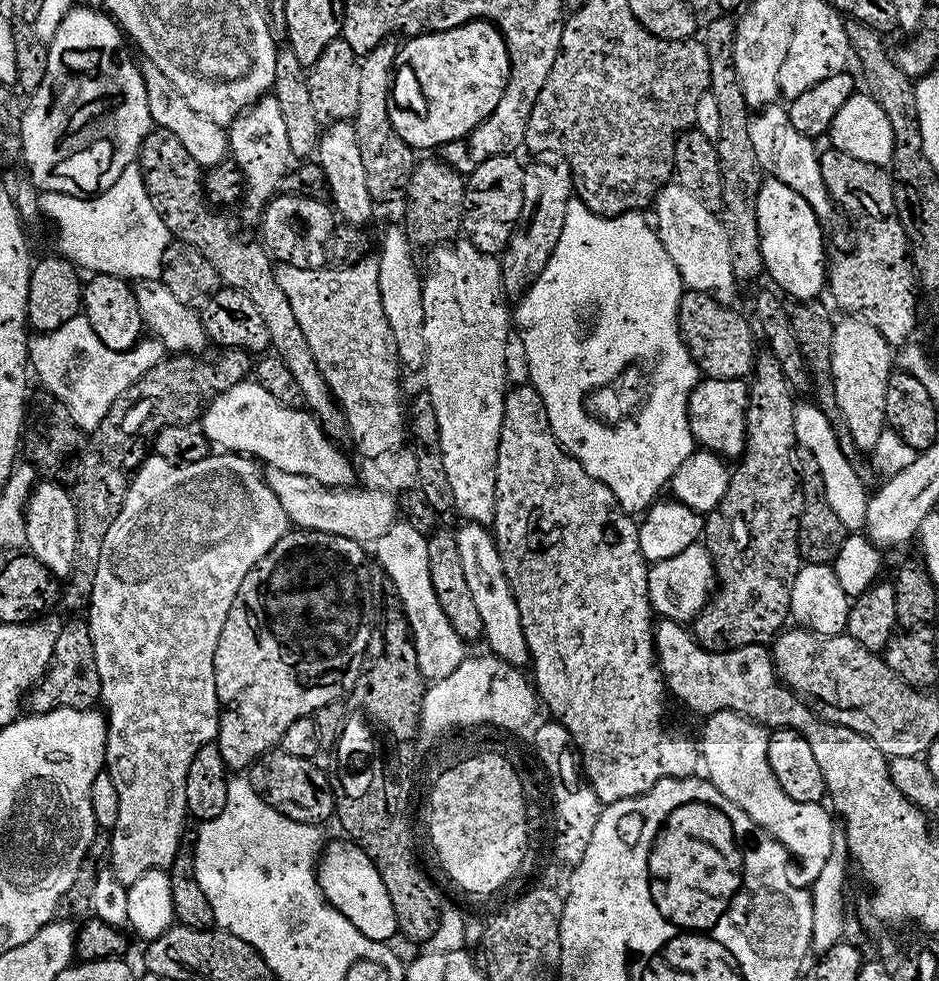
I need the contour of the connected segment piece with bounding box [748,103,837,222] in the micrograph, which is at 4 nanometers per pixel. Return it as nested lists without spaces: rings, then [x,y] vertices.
[[[779,103],[759,109],[749,119],[748,129],[750,142],[754,142],[754,154],[758,154],[758,162],[764,173],[778,182],[786,182],[790,190],[802,194],[818,219],[828,222],[835,214],[837,205],[826,190],[826,182],[822,182],[820,152],[812,145],[815,144],[813,137],[803,136],[798,130],[794,130],[787,111]]]

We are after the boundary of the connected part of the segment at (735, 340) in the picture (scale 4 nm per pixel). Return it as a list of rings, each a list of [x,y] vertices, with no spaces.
[[[685,291],[680,299],[678,322],[680,323],[680,337],[688,348],[697,369],[705,377],[730,378],[744,380],[752,371],[756,363],[758,347],[752,341],[754,328],[735,312],[728,308],[727,303],[721,302],[707,292]]]

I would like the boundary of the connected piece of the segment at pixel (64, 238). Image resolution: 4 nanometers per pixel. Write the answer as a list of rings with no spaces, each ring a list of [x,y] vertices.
[[[137,163],[127,167],[110,190],[87,200],[72,200],[70,196],[57,192],[39,193],[37,211],[54,222],[58,232],[57,251],[76,264],[79,269],[90,270],[89,272],[96,274],[104,272],[127,280],[159,279],[162,256],[172,240],[172,235],[162,221],[161,215],[154,210],[153,203],[146,192],[144,176]]]

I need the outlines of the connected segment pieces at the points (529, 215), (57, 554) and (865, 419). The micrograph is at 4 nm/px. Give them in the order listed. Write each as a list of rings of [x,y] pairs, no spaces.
[[[547,159],[537,160],[540,160],[537,164],[524,164],[522,214],[500,260],[500,279],[503,280],[505,293],[508,294],[523,293],[529,284],[535,282],[538,274],[542,274],[546,262],[550,262],[550,254],[554,254],[554,246],[558,246],[562,226],[566,226],[568,203],[574,199],[572,171],[567,163],[547,164],[544,161]]]
[[[55,482],[37,483],[25,511],[27,551],[39,560],[57,578],[71,577],[76,567],[78,550],[78,514],[74,510],[71,491],[63,484]]]
[[[841,315],[833,326],[833,382],[838,408],[850,426],[851,437],[864,454],[878,446],[878,434],[886,427],[886,386],[894,371],[894,348],[861,316]]]

